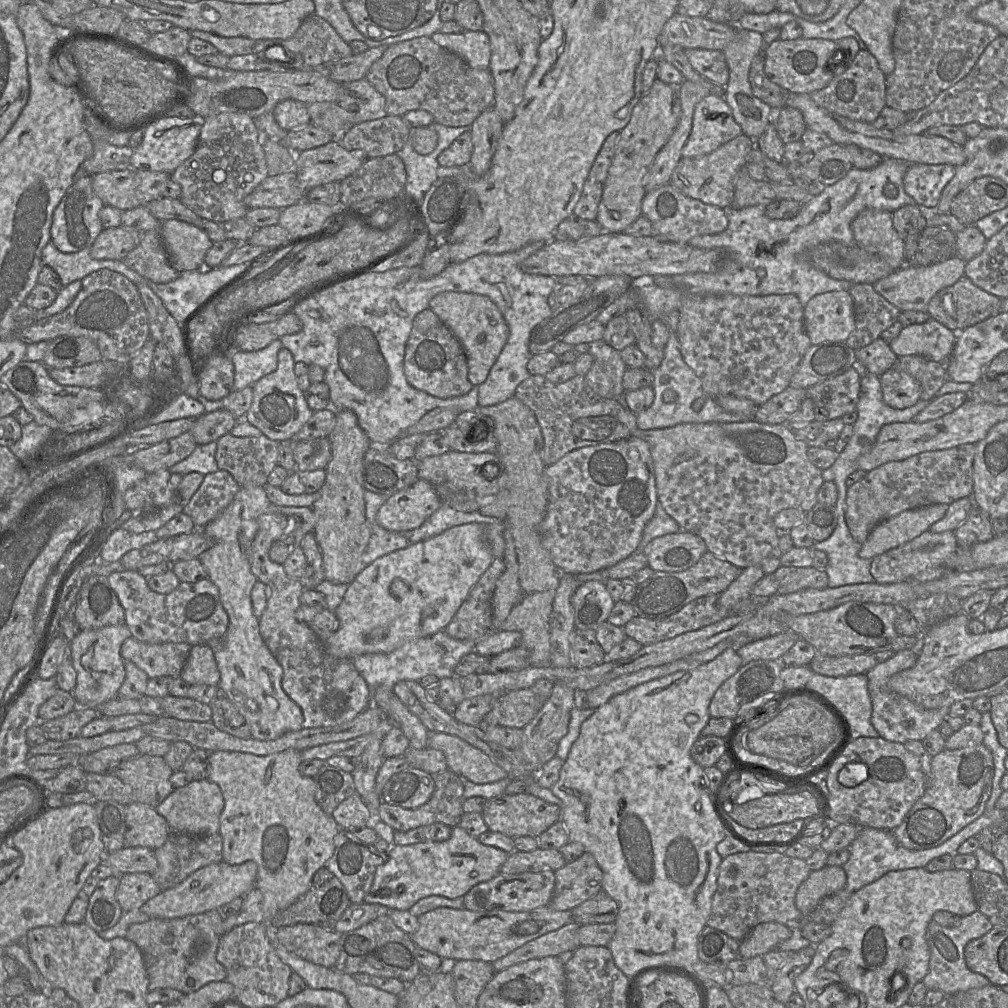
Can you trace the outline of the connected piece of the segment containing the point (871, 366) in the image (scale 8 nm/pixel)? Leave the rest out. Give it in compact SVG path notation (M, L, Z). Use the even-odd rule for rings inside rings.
M881 338L874 340L868 346L855 350L857 364L864 367L864 373L869 372L877 376L890 369L898 357L890 348L888 342Z

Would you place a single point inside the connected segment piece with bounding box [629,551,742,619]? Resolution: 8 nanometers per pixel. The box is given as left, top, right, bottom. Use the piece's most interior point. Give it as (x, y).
(662, 594)

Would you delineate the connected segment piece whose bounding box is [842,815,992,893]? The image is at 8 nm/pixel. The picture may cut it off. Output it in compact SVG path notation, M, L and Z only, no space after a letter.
M982 815L941 845L925 850L909 850L901 846L895 839L892 831L870 827L860 828L856 838L848 847L850 852L849 859L842 866L847 876L845 889L850 893L854 893L862 887L878 880L888 872L913 868L926 869L926 865L936 857L945 854L954 857L958 854L957 850L964 841L968 838L975 837L980 831L989 826L992 826L992 821L987 816Z

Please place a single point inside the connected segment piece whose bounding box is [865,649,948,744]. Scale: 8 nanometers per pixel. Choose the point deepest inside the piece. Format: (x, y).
(896, 718)

